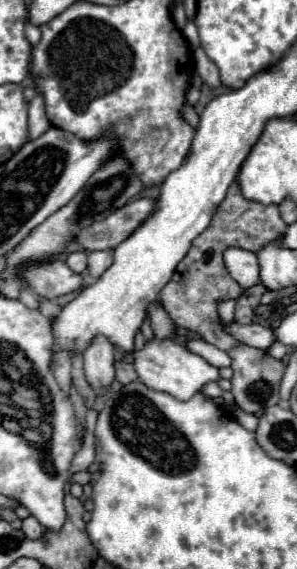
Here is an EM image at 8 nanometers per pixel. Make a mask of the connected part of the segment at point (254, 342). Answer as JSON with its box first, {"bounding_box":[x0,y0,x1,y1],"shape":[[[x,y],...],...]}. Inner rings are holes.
{"bounding_box":[220,321,276,349],"shape":[[[220,321],[220,325],[222,325],[222,329],[226,329],[226,333],[230,333],[236,341],[246,343],[246,345],[250,345],[250,347],[268,349],[268,347],[276,341],[276,337],[274,337],[272,329],[266,329],[266,327],[258,325],[258,323],[240,325],[240,323],[232,321],[230,325],[224,325],[224,323]]]}

